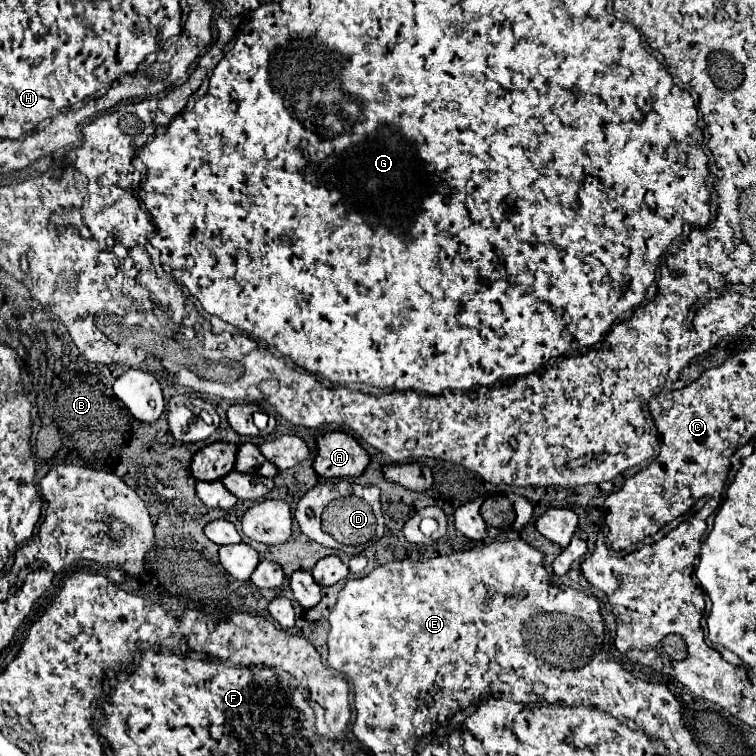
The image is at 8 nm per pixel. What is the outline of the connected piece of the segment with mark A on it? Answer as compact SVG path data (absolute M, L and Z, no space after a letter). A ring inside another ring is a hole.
M326 433L318 439L314 471L326 479L360 477L370 465L366 449L348 433Z

